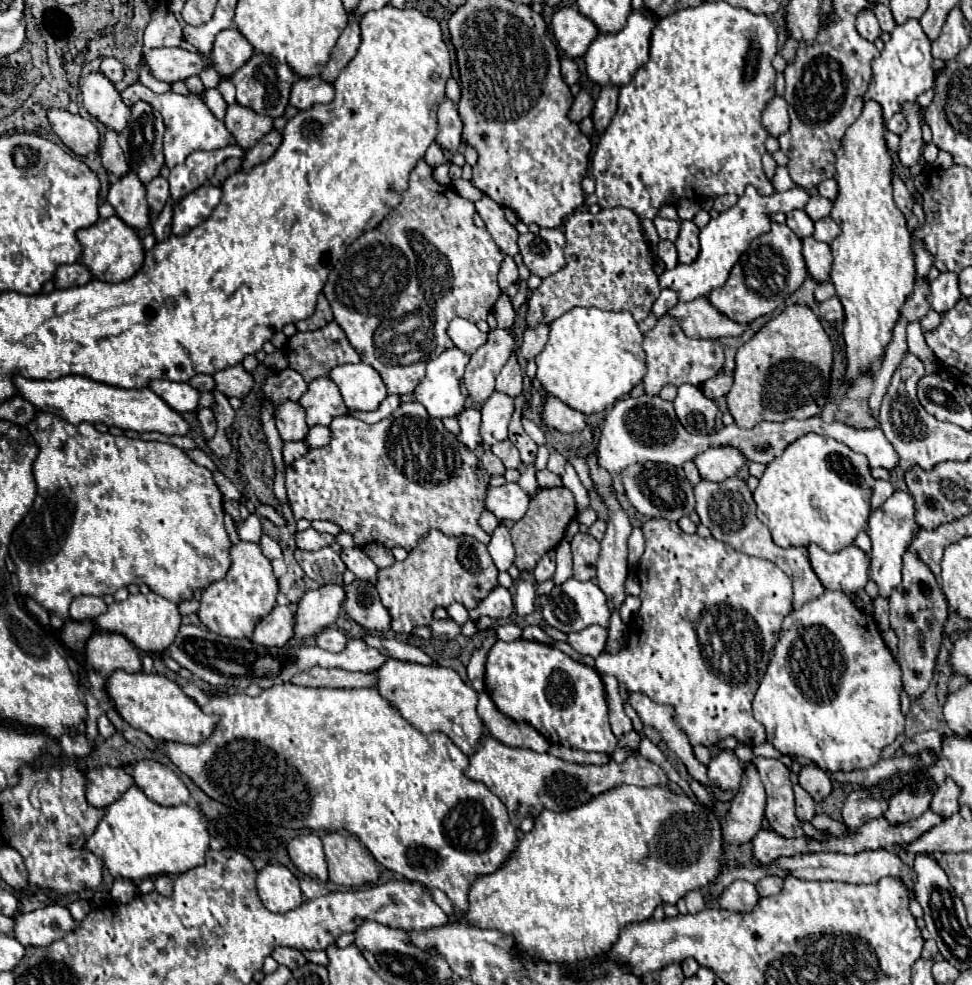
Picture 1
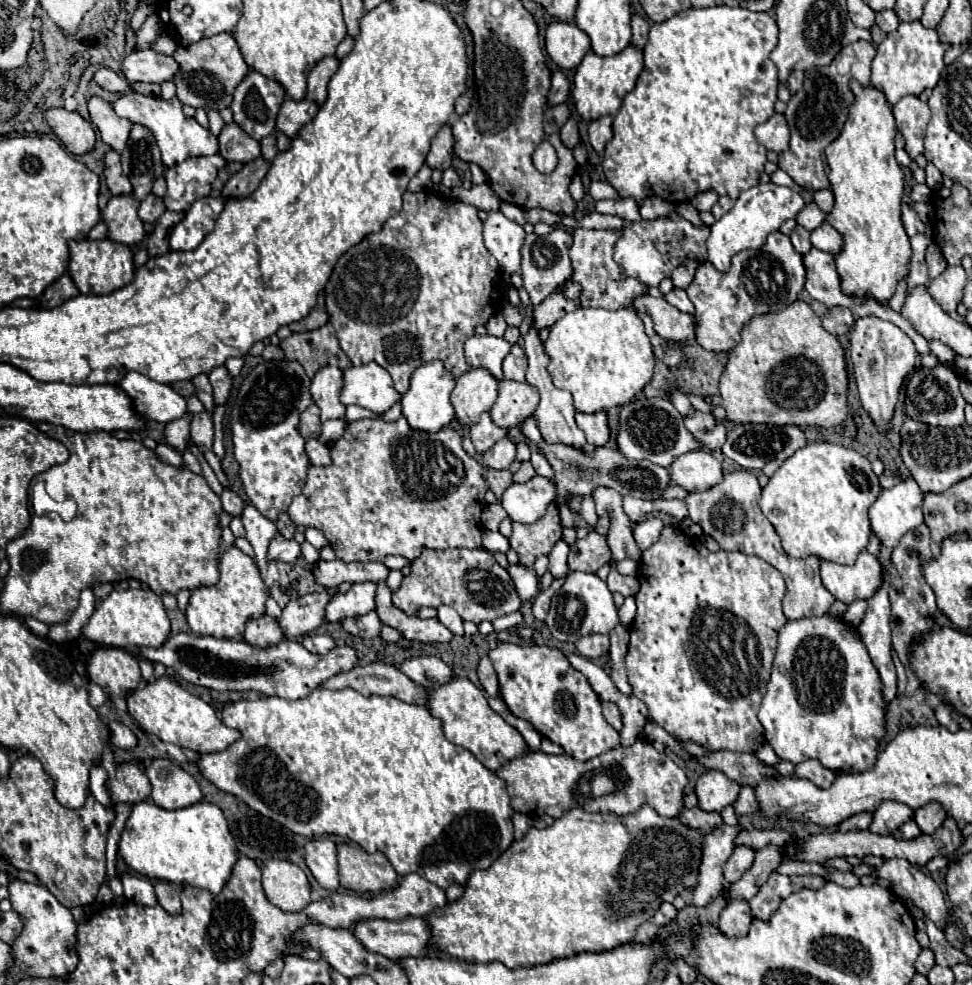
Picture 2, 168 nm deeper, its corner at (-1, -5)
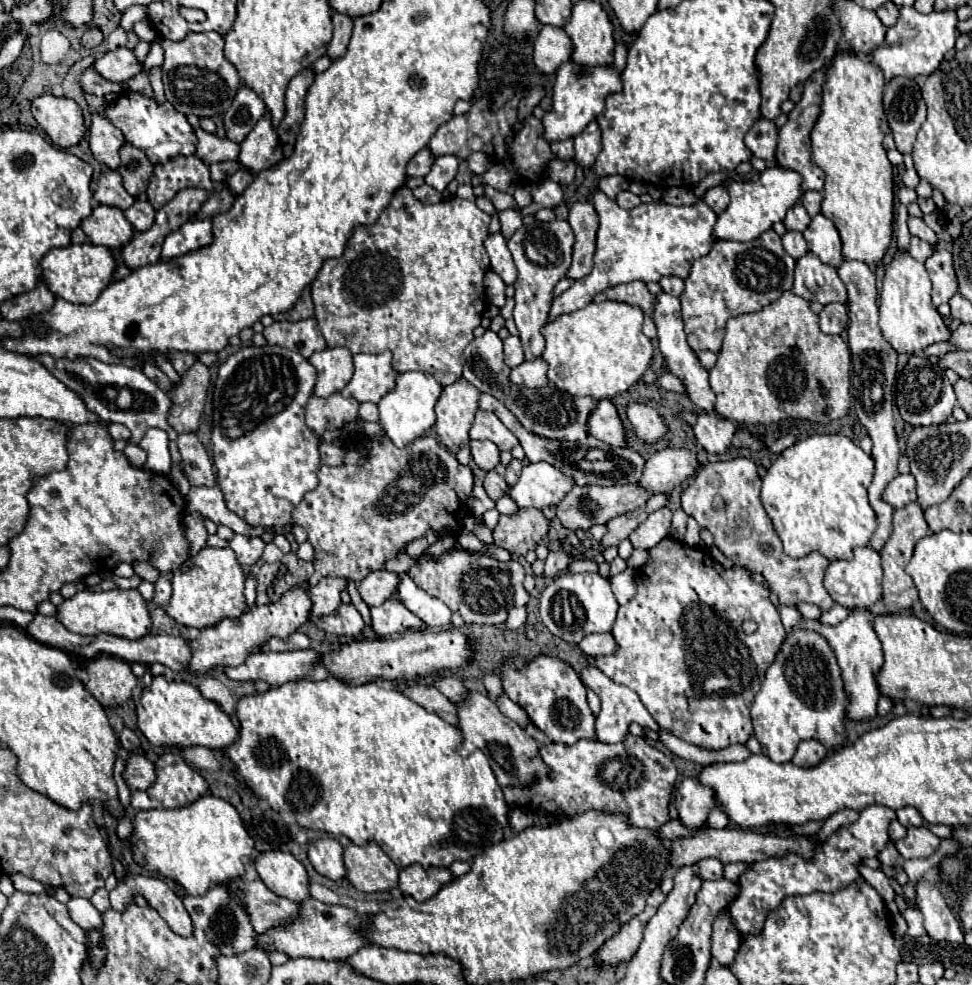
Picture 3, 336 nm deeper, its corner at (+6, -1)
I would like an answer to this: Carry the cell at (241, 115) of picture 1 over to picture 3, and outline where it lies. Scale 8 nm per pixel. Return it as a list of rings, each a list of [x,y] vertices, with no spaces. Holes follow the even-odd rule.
[[[201,128],[195,130],[197,134],[197,156],[205,162],[205,164],[213,164],[213,162],[225,162],[225,160],[237,160],[239,154],[239,144],[229,140],[229,138],[219,138],[217,134],[209,134]]]

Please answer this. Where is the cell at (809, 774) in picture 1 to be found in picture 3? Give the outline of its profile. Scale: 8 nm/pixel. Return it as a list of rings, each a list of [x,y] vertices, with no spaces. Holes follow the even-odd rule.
[[[805,740],[799,744],[797,754],[793,756],[793,764],[795,766],[817,766],[825,760],[827,756],[827,748],[823,744],[819,744],[817,740]]]

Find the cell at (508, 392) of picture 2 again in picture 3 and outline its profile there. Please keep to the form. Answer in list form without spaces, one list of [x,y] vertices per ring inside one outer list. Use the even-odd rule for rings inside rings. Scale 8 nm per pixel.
[[[541,358],[533,360],[533,362],[523,362],[521,366],[515,366],[511,370],[509,380],[521,388],[547,386],[547,364]]]

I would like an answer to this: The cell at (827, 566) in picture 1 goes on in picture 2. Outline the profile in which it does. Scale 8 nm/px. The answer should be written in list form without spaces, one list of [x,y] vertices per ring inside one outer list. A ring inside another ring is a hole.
[[[860,552],[854,566],[840,566],[822,560],[820,574],[826,590],[844,604],[868,600],[882,584],[882,564],[870,552]]]

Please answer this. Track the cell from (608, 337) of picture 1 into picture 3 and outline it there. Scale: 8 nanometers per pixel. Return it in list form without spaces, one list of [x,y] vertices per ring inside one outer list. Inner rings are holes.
[[[591,302],[589,306],[561,314],[541,330],[547,348],[543,360],[549,364],[547,378],[559,390],[573,396],[591,396],[595,400],[615,398],[637,384],[649,368],[653,346],[641,332],[643,312],[623,302]]]

